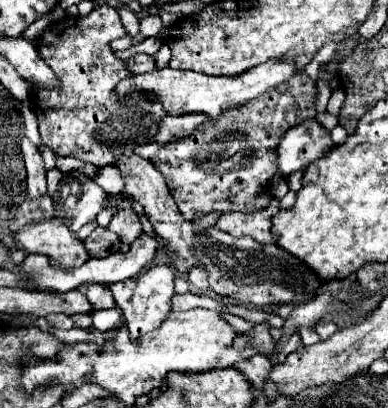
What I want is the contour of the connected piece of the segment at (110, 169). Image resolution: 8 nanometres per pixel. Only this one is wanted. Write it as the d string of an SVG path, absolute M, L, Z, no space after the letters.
M102 166L102 168L98 168L98 178L94 176L92 178L104 192L114 192L114 194L118 194L118 192L122 192L122 188L124 188L124 176L114 168L114 166Z

